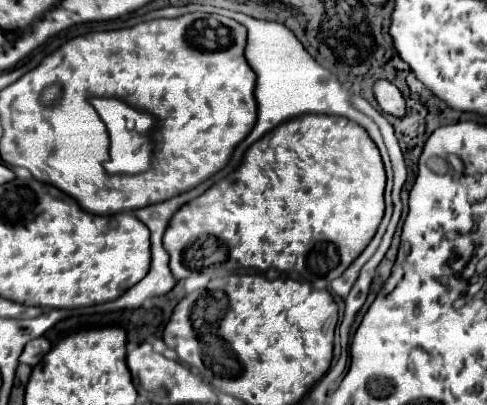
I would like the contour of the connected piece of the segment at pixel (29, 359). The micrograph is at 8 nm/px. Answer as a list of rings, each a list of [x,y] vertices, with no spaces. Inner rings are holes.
[[[45,337],[31,339],[25,345],[25,349],[23,349],[21,357],[19,357],[19,363],[25,363],[25,365],[31,365],[33,367],[33,365],[37,365],[43,359],[43,355],[49,353],[49,349],[51,349],[51,343]]]

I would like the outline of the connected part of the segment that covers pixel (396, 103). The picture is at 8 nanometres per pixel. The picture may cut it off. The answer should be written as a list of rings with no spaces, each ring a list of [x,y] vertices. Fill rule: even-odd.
[[[389,81],[377,83],[377,87],[373,87],[373,91],[375,91],[375,99],[377,99],[379,107],[385,113],[395,115],[395,117],[405,115],[405,99],[403,99],[401,91],[395,85],[391,85]]]

